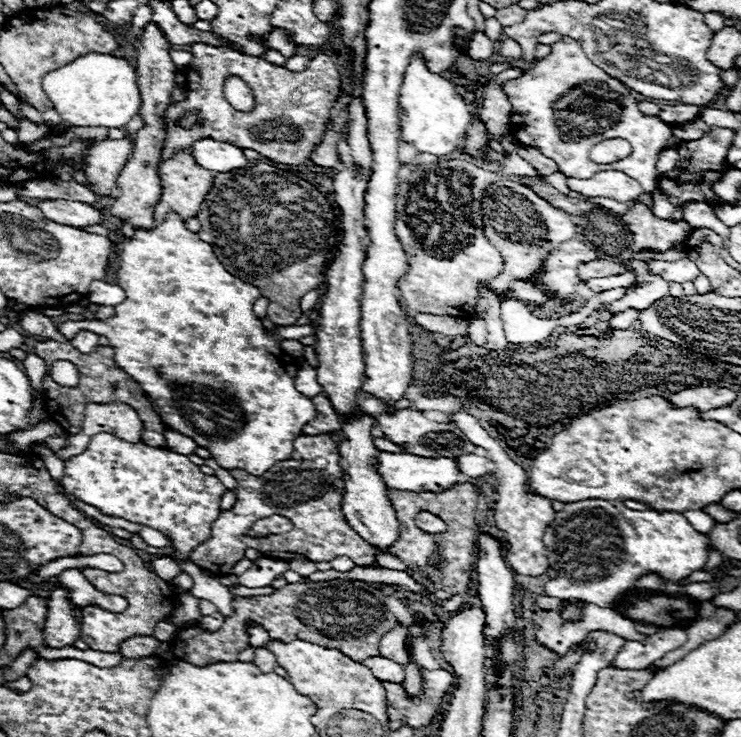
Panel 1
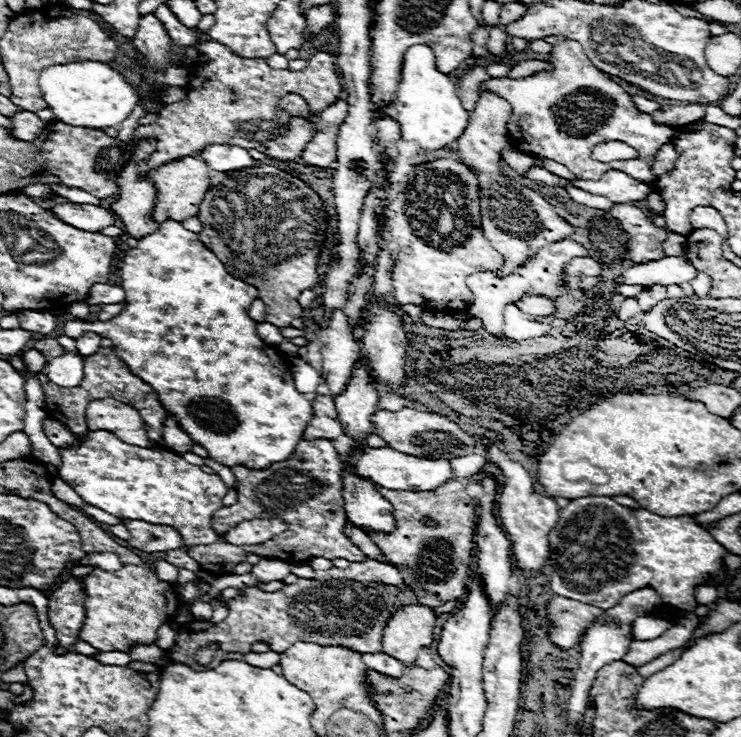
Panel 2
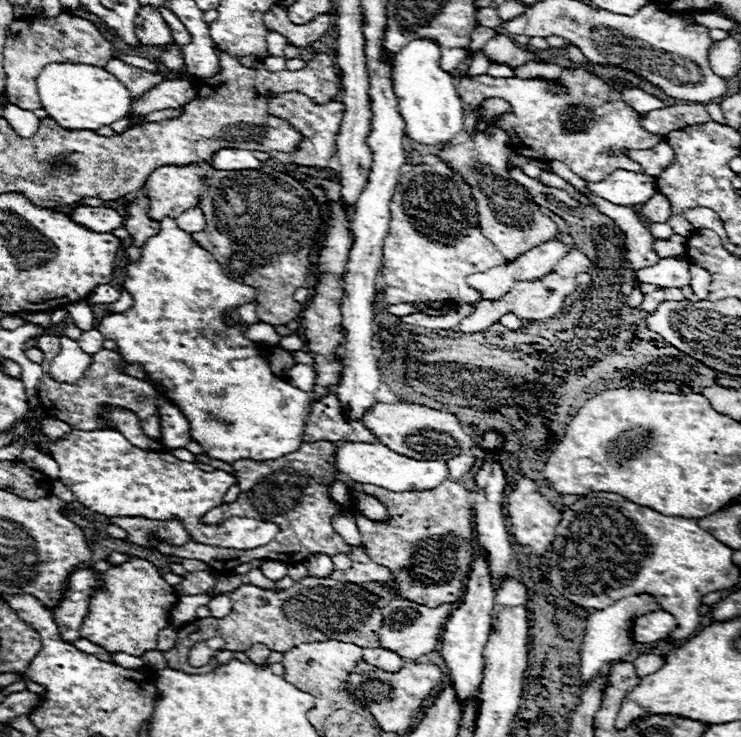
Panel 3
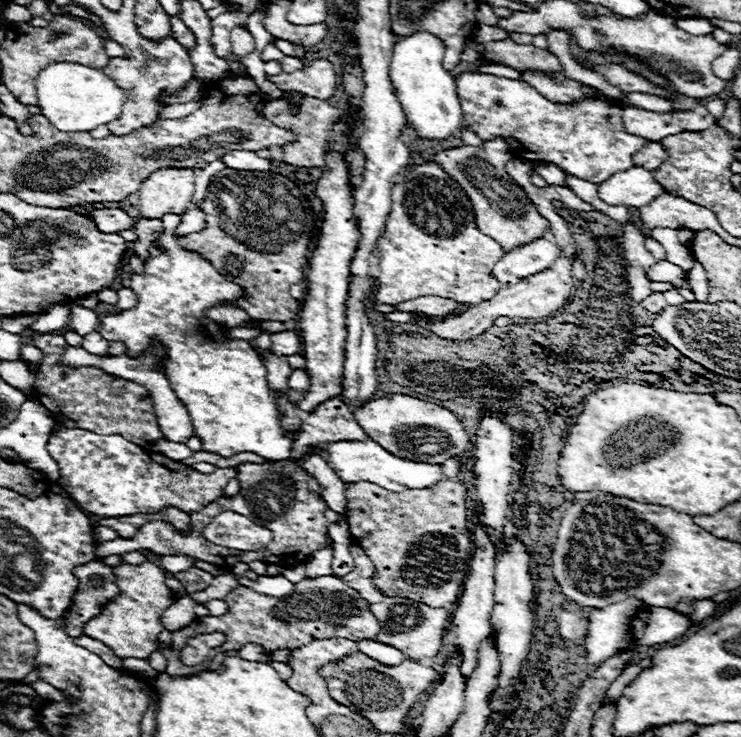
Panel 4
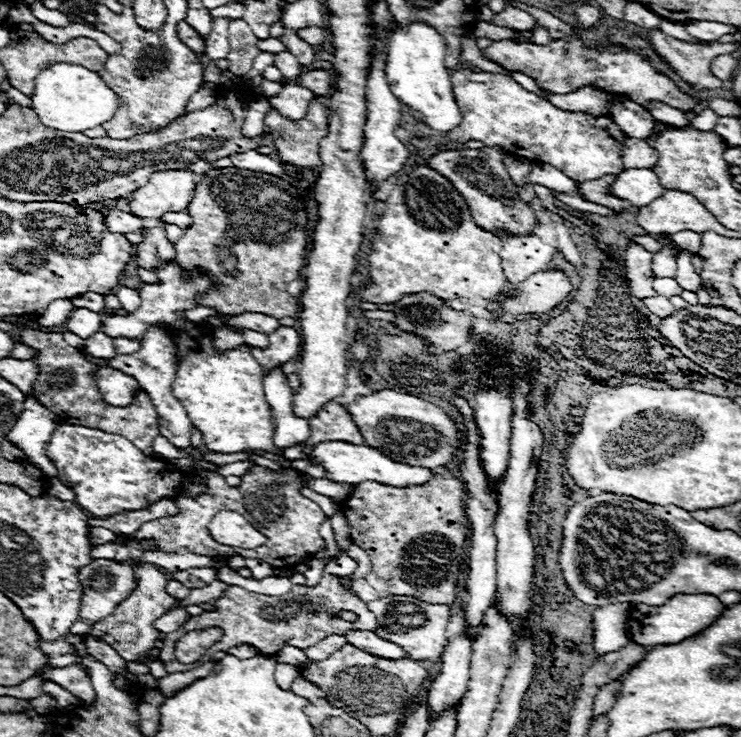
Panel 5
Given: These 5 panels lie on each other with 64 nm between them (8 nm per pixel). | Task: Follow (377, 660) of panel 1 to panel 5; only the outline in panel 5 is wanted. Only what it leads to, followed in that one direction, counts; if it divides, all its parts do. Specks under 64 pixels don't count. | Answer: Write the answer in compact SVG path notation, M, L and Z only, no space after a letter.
M350 630L344 634L344 638L354 644L356 648L362 648L370 654L382 656L382 658L390 658L390 660L398 660L402 656L408 656L402 648L398 648L398 644L388 642L384 638L380 638L376 632L370 630Z

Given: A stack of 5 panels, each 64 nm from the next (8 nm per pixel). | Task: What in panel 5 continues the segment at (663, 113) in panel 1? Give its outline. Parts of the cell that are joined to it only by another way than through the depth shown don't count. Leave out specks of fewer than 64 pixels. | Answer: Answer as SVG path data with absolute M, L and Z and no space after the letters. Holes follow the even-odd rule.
M618 98L618 100L610 100L612 108L608 112L608 116L612 116L618 126L622 128L622 132L630 138L646 138L652 132L654 126L654 116L642 108L640 104L634 104L626 98ZM710 108L698 112L692 120L690 120L690 126L692 128L698 128L698 130L714 130L714 126L718 124L720 116L716 112L712 112Z

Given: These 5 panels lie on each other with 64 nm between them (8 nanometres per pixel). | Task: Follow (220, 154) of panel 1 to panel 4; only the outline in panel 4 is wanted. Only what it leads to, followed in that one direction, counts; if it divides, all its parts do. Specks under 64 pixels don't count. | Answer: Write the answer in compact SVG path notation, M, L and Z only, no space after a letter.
M232 150L228 154L222 156L222 160L226 162L226 166L234 168L234 170L262 170L268 172L272 162L266 158L258 158L256 152L250 150Z

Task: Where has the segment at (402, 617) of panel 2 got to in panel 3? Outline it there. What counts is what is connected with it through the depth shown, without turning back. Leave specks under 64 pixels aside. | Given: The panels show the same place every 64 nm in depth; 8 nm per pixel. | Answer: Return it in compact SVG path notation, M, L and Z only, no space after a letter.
M394 598L390 600L386 606L380 608L382 612L382 628L380 628L380 646L382 648L390 648L394 652L398 652L402 658L408 660L418 660L420 656L426 656L430 652L436 650L438 646L438 638L440 638L440 630L446 624L452 606L438 606L438 608L428 608L410 600L400 600Z

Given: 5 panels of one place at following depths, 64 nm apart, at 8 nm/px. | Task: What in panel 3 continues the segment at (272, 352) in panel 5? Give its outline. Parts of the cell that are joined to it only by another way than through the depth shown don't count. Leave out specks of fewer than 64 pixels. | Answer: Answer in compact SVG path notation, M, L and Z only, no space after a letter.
M292 334L292 336L282 336L278 346L286 352L296 352L296 350L304 350L306 348L306 342L298 336L298 334Z

